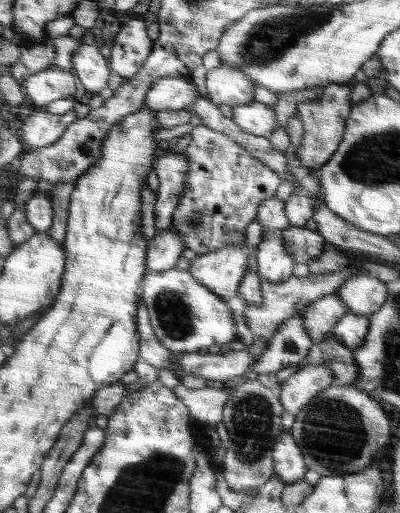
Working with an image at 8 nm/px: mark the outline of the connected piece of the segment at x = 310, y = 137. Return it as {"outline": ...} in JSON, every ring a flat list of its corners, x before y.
{"outline":[[349,82,343,85,330,83,323,87,323,90,324,93,317,101,302,102,297,107,297,116,303,121,305,133,296,155,301,161,302,169,312,170,314,173,319,173,320,168,336,152,336,148,344,137,348,115,353,109,353,103,350,102,353,90]]}

